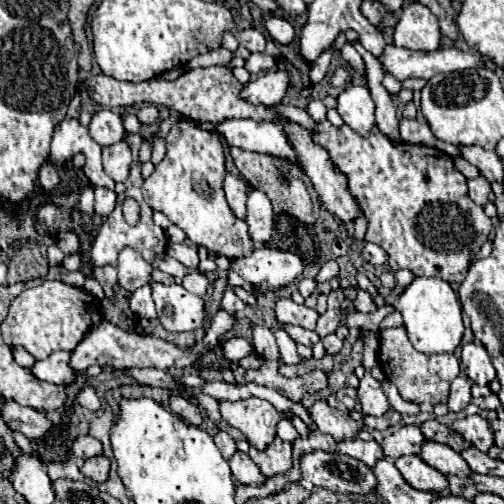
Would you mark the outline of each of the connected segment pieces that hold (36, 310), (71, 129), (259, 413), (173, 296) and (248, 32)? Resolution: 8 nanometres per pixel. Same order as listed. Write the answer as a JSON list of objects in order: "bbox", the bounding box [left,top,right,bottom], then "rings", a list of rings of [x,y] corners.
[{"bbox":[2,281,102,359],"rings":[[[44,281],[34,289],[22,291],[10,305],[8,317],[2,321],[2,335],[6,345],[24,347],[34,359],[46,359],[60,349],[74,349],[90,327],[102,321],[100,301],[84,289],[70,287],[62,281]]]},{"bbox":[50,119,98,167],"rings":[[[64,119],[56,131],[54,131],[54,139],[52,139],[52,151],[50,151],[50,161],[56,167],[62,167],[68,159],[72,159],[72,155],[76,155],[78,151],[86,151],[88,153],[88,145],[98,145],[92,141],[92,137],[88,135],[88,127],[82,127],[78,123],[78,119]]]},{"bbox":[218,397,280,451],"rings":[[[248,397],[242,401],[218,401],[220,413],[226,423],[240,429],[248,443],[258,451],[264,451],[276,437],[276,425],[280,413],[264,399]]]},{"bbox":[152,283,204,331],"rings":[[[152,283],[158,321],[166,331],[196,331],[204,323],[204,301],[188,293],[182,285]]]},{"bbox":[236,29,266,53],"rings":[[[244,29],[244,31],[236,33],[236,39],[238,39],[238,43],[244,45],[250,53],[260,53],[260,51],[264,51],[266,39],[264,39],[264,35],[262,35],[260,31],[256,31],[256,29]]]}]

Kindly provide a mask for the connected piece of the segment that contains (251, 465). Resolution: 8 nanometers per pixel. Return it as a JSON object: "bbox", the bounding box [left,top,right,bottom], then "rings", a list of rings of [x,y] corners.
{"bbox":[230,451,266,485],"rings":[[[236,451],[236,455],[230,459],[230,467],[232,467],[234,479],[242,485],[262,485],[266,481],[258,465],[246,453]]]}

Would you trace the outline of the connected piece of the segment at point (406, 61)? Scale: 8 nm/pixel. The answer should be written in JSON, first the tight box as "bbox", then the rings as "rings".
{"bbox":[378,45,482,81],"rings":[[[386,45],[378,57],[378,63],[386,73],[392,73],[398,81],[408,77],[414,79],[430,79],[438,73],[462,71],[468,67],[480,67],[482,57],[476,53],[464,53],[456,47],[438,49],[432,53],[402,49],[396,45]]]}

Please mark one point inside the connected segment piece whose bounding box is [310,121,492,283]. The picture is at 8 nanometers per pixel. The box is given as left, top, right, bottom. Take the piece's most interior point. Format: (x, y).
(417, 205)

